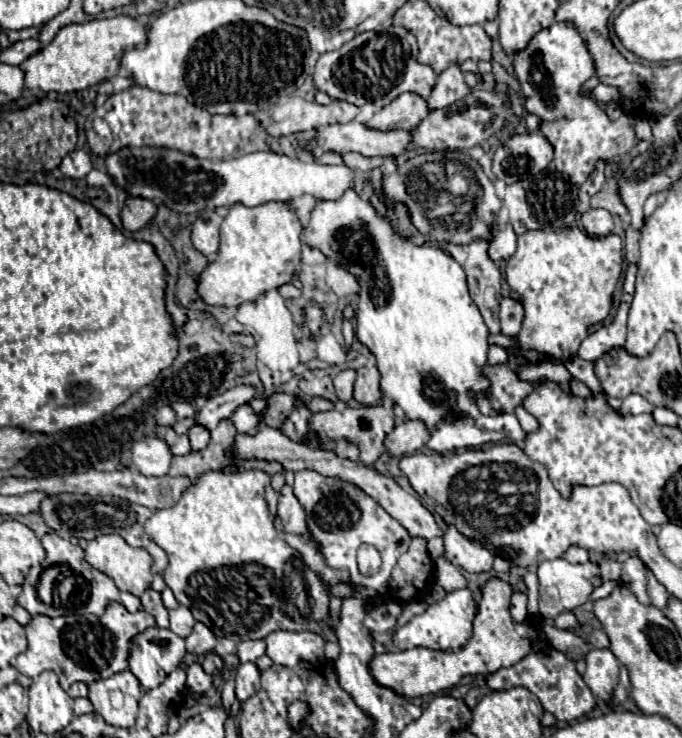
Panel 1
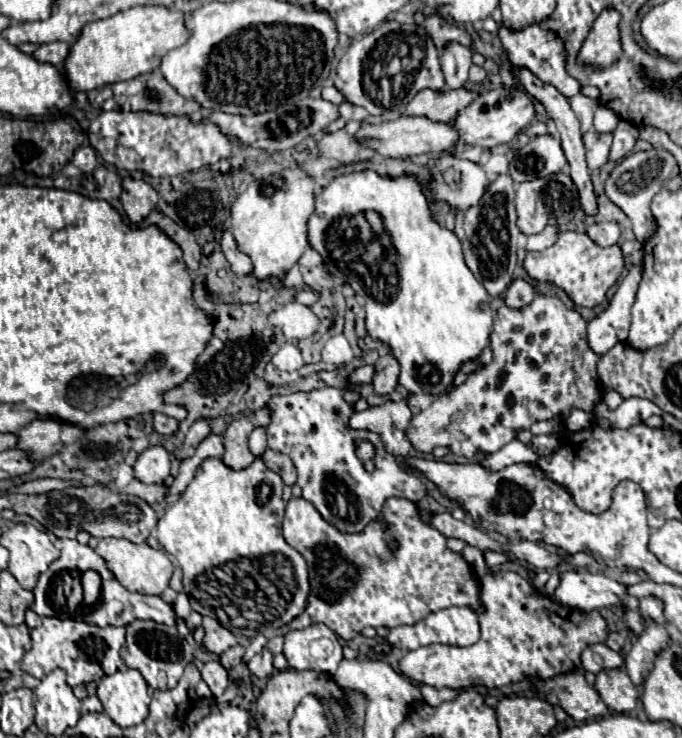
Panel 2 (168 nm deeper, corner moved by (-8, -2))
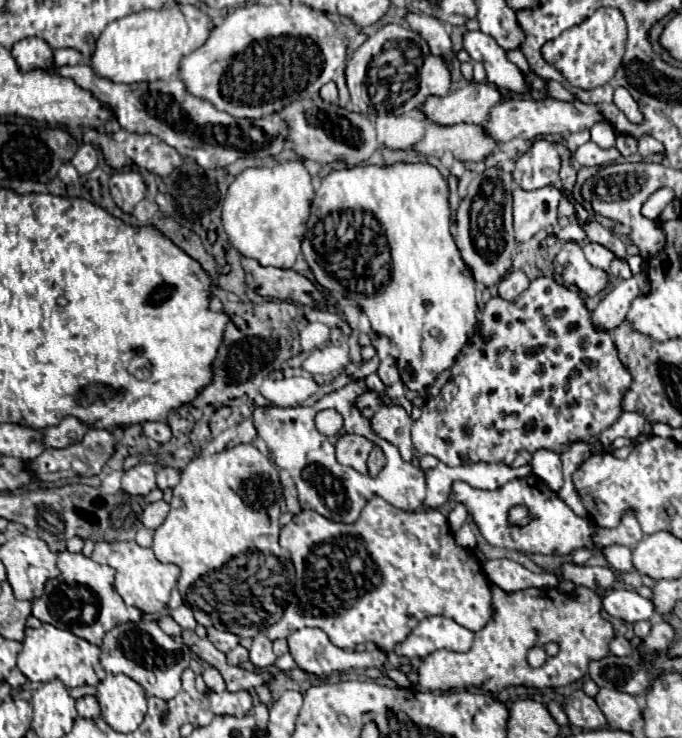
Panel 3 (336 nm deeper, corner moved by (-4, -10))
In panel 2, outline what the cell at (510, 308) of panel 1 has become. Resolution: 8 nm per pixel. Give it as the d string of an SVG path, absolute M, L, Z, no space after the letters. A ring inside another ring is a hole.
M512 280L512 284L506 288L506 306L510 308L522 308L526 304L530 304L534 298L534 288L530 282L526 280Z

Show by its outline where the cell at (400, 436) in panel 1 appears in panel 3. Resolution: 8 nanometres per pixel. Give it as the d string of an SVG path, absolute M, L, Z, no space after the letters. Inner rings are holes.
M552 278L532 280L530 288L524 294L520 294L520 298L516 298L516 302L512 302L512 304L504 302L502 298L492 298L486 304L486 308L482 310L480 334L476 334L476 338L472 340L472 346L468 346L468 350L464 350L464 354L460 354L460 358L456 360L456 366L450 368L450 374L452 374L452 380L446 382L446 386L442 388L442 392L438 396L434 396L430 402L426 402L422 406L422 416L412 426L412 442L414 442L414 448L418 450L418 454L432 454L448 466L474 464L474 462L490 462L490 464L492 462L512 462L520 450L528 450L530 454L538 448L564 452L576 440L588 442L592 436L600 434L602 430L612 426L612 422L616 422L616 418L622 410L620 398L622 398L624 390L630 386L630 380L632 380L628 370L624 368L624 364L620 362L620 358L616 354L612 336L610 334L600 334L592 326L590 312L584 308L582 298L574 290L568 290L566 286L558 284Z

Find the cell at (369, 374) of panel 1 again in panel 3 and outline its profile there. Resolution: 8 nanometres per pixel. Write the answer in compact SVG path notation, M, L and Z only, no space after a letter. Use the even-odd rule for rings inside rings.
M386 356L386 358L380 362L378 376L380 376L380 380L382 380L384 386L392 386L392 384L400 382L400 376L398 376L398 370L396 370L396 360L394 360L392 356Z

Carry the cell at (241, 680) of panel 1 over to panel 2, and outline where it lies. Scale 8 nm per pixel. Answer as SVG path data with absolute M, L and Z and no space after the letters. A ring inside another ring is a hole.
M262 648L262 650L248 662L248 668L250 668L250 672L252 672L254 676L258 676L258 678L270 676L272 670L274 670L270 650L268 650L268 648Z

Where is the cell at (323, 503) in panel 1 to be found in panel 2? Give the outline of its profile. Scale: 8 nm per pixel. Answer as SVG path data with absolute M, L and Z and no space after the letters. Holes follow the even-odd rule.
M322 388L312 392L294 392L288 396L272 396L266 404L270 410L270 424L268 424L268 446L274 452L290 456L298 470L298 486L302 488L302 496L314 504L314 508L342 532L360 532L370 520L380 516L382 504L390 496L402 496L408 500L422 500L426 496L426 484L420 480L418 474L400 466L388 450L384 450L384 442L378 434L370 430L348 430L348 418L354 414L354 404L348 404L342 398L340 388ZM356 440L370 440L376 446L376 468L368 472L364 464L358 460L354 452Z

